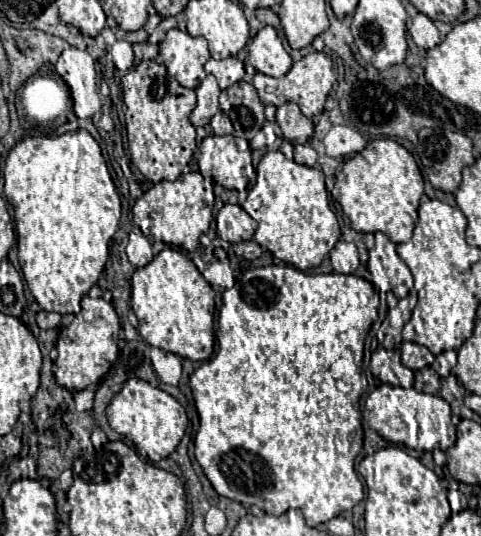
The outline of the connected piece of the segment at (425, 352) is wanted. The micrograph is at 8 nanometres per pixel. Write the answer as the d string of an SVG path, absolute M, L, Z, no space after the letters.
M403 343L403 345L401 345L401 361L403 361L405 367L409 367L409 369L413 369L413 371L419 371L419 369L423 369L423 367L429 367L429 365L435 361L435 357L433 357L433 353L431 353L427 347L423 347L423 345Z

